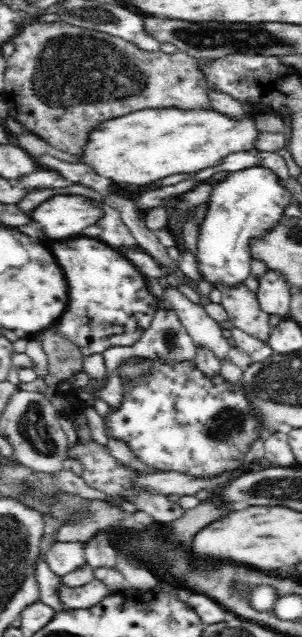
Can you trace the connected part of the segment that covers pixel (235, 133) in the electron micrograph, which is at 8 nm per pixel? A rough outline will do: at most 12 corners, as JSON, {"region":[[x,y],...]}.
{"region":[[145,108],[88,132],[76,163],[119,186],[252,150],[252,115]]}

